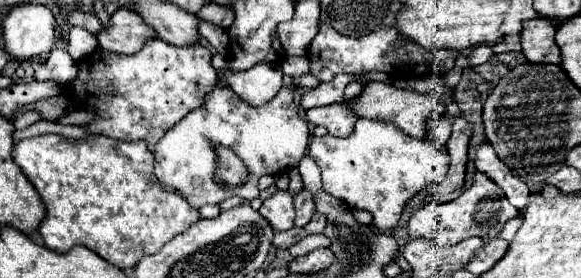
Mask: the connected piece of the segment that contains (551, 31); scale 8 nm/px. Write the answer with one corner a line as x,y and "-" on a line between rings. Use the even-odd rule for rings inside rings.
547,19
527,21
521,31
523,55
531,63
561,63
561,51
555,43
555,25

